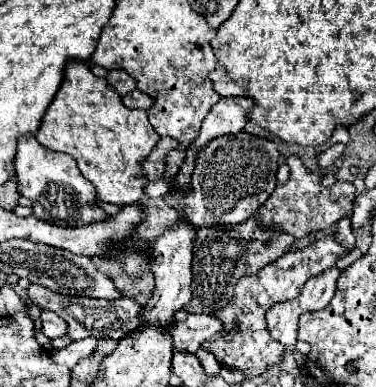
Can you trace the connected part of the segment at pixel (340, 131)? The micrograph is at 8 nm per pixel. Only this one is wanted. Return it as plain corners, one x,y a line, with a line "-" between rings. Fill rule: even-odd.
339,124
337,128
335,128
335,132
333,132
333,136
329,138
329,146
333,146
333,144
337,144
337,142
343,142
343,144
347,144
349,142
349,128
347,126
343,126
343,124

